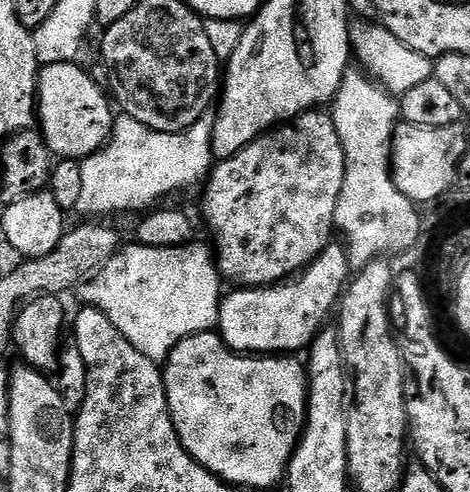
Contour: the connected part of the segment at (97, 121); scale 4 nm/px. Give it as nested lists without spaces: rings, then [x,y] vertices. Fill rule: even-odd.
[[[77,62],[48,63],[38,72],[36,123],[40,128],[42,140],[48,145],[50,154],[58,159],[81,161],[87,159],[92,153],[96,153],[109,140],[110,130],[113,129],[116,118],[115,108],[112,106],[107,92],[103,88],[102,92],[98,88],[97,81],[84,68],[78,66]]]

